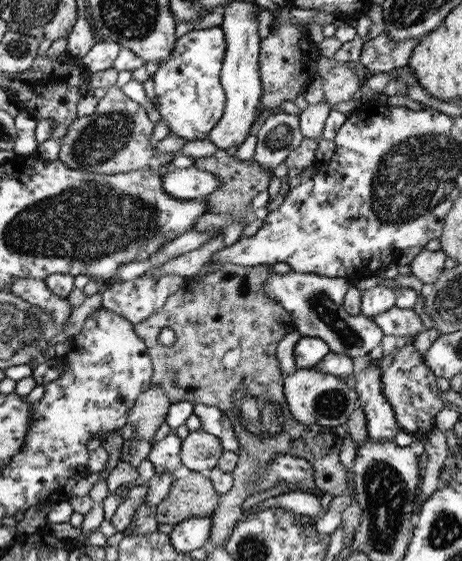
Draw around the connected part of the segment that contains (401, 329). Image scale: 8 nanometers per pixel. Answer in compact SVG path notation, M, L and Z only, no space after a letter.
M397 305L370 320L383 331L384 336L408 338L423 331L423 321L414 309L401 309Z

